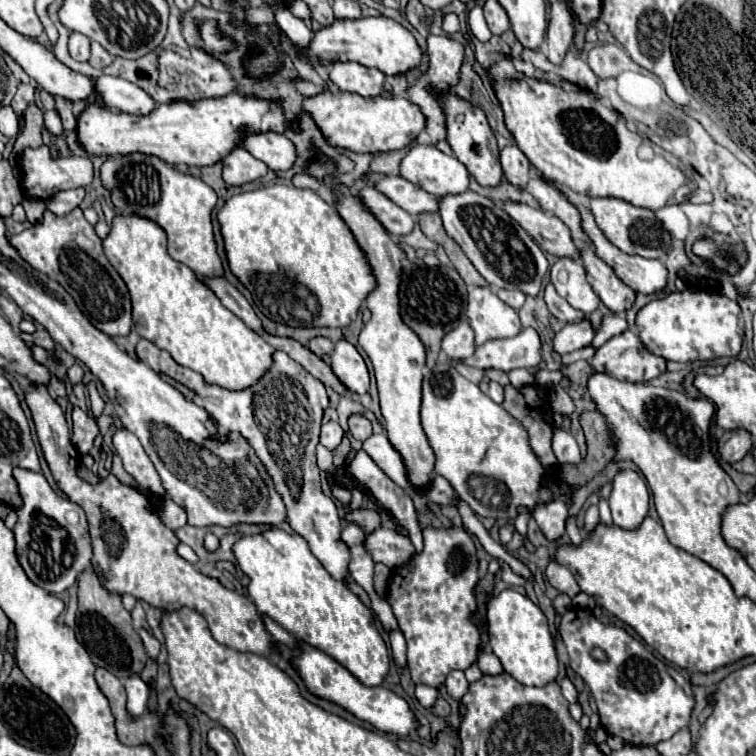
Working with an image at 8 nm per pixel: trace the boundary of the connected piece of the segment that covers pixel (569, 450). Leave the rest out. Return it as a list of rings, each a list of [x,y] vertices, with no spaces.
[[[565,429],[553,431],[553,453],[559,463],[579,463],[581,461],[581,451],[577,447],[577,441]]]

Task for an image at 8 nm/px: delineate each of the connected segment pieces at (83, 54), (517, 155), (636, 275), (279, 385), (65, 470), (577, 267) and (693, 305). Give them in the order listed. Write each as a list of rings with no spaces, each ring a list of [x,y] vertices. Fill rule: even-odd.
[[[71,33],[69,53],[75,61],[87,61],[89,59],[89,39],[81,33]]]
[[[515,143],[501,149],[501,165],[503,165],[505,179],[509,183],[519,185],[519,187],[527,185],[527,181],[529,181],[529,165],[531,163]]]
[[[575,203],[575,207],[581,213],[581,229],[585,231],[587,239],[593,243],[595,255],[601,257],[625,285],[629,285],[637,293],[655,293],[665,287],[667,269],[663,261],[623,253],[603,235],[603,231],[597,227],[587,207],[579,203]]]
[[[141,339],[135,347],[137,359],[149,365],[155,373],[167,375],[173,381],[191,389],[193,401],[207,409],[211,415],[217,433],[215,441],[227,443],[229,433],[237,431],[255,455],[261,459],[267,475],[273,479],[275,491],[281,495],[287,509],[287,523],[295,533],[299,533],[311,547],[313,555],[323,563],[323,567],[335,577],[343,579],[347,575],[349,551],[347,545],[339,539],[339,511],[335,503],[321,491],[321,471],[315,463],[315,447],[319,443],[319,429],[329,397],[325,385],[307,373],[295,359],[283,351],[273,353],[271,369],[251,387],[241,391],[223,389],[219,385],[207,383],[199,373],[179,365],[167,351],[159,349],[155,343]]]
[[[33,387],[27,391],[27,405],[35,421],[45,461],[57,485],[87,513],[95,565],[107,579],[101,581],[101,585],[117,595],[133,595],[165,613],[191,607],[207,619],[215,641],[221,645],[227,645],[235,651],[267,655],[271,647],[271,635],[265,631],[255,605],[249,603],[245,595],[225,589],[217,579],[199,573],[189,561],[185,561],[177,553],[177,545],[181,543],[177,535],[161,523],[153,511],[153,505],[133,487],[123,485],[115,475],[109,475],[97,485],[91,485],[77,475],[79,453],[71,443],[69,427],[61,407],[49,397],[45,387]]]
[[[567,257],[557,259],[557,263],[551,267],[551,283],[573,309],[583,311],[585,315],[593,313],[601,303],[587,281],[587,271],[583,263],[577,263]]]
[[[673,291],[663,299],[649,301],[639,313],[637,323],[643,327],[639,339],[655,355],[667,361],[703,361],[709,363],[717,357],[737,357],[743,345],[745,331],[739,327],[741,307],[735,299],[723,293],[709,291]]]

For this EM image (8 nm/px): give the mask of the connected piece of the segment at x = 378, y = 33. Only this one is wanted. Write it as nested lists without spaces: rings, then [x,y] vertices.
[[[383,15],[361,17],[355,21],[335,21],[331,27],[323,27],[313,35],[309,53],[319,61],[357,61],[365,67],[379,69],[385,75],[405,75],[423,61],[423,51],[411,31]]]

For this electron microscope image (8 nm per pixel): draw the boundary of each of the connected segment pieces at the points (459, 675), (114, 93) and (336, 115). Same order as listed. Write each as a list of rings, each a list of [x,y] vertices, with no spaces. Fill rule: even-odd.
[[[451,671],[451,673],[447,675],[445,687],[447,687],[449,697],[453,697],[455,701],[459,701],[459,699],[463,697],[463,693],[469,689],[469,685],[467,685],[467,681],[465,681],[463,671]]]
[[[97,77],[95,87],[101,93],[107,107],[119,109],[123,113],[145,117],[157,107],[157,103],[143,89],[119,77]]]
[[[321,93],[305,99],[305,109],[335,147],[345,147],[355,153],[387,153],[407,147],[425,129],[427,119],[421,109],[407,97],[359,97],[355,93]]]

